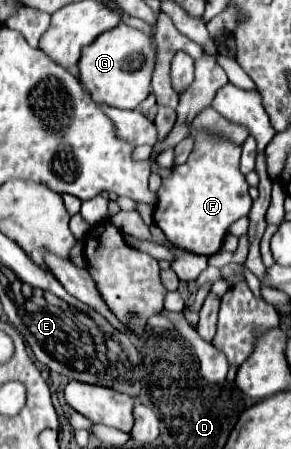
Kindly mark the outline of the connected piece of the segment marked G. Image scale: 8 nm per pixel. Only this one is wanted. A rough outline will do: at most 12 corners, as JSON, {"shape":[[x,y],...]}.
{"shape":[[120,23],[82,49],[78,71],[98,105],[136,109],[156,51]]}

